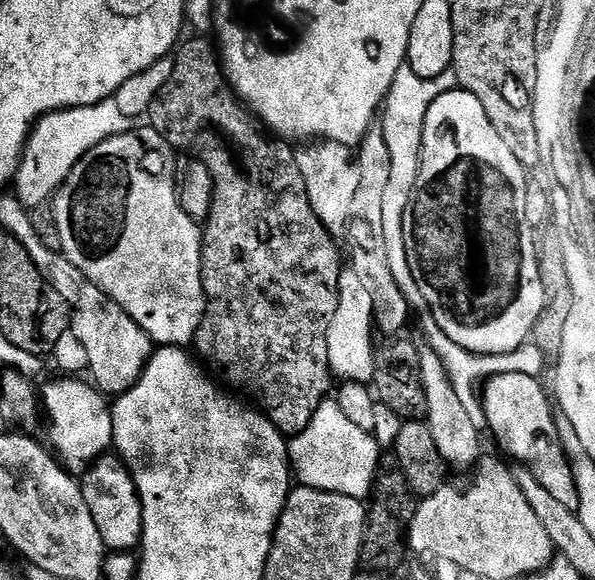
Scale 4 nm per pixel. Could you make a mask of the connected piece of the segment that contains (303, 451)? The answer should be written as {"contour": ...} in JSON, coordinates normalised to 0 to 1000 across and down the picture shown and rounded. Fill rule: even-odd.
{"contour":[[[566,693],[541,695],[518,740],[486,759],[484,776],[492,817],[506,838],[571,850],[593,860],[613,862],[620,855],[639,797],[635,762],[627,748],[592,733],[568,703]]]}

